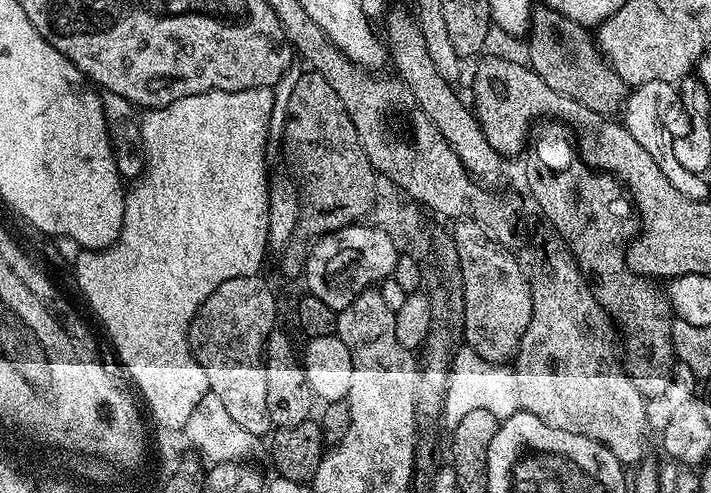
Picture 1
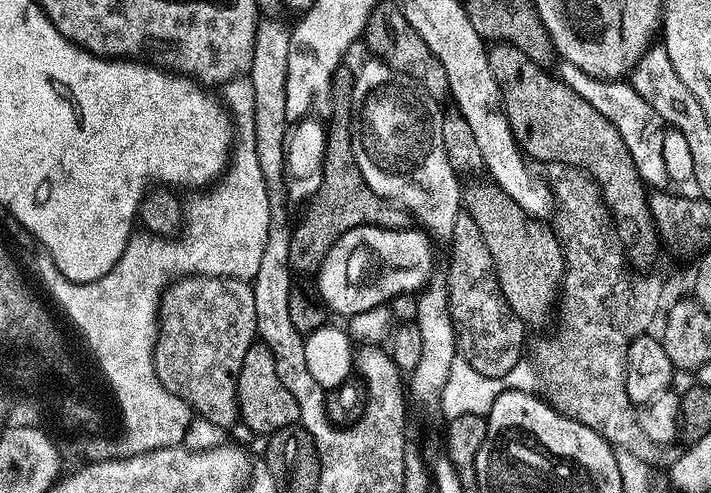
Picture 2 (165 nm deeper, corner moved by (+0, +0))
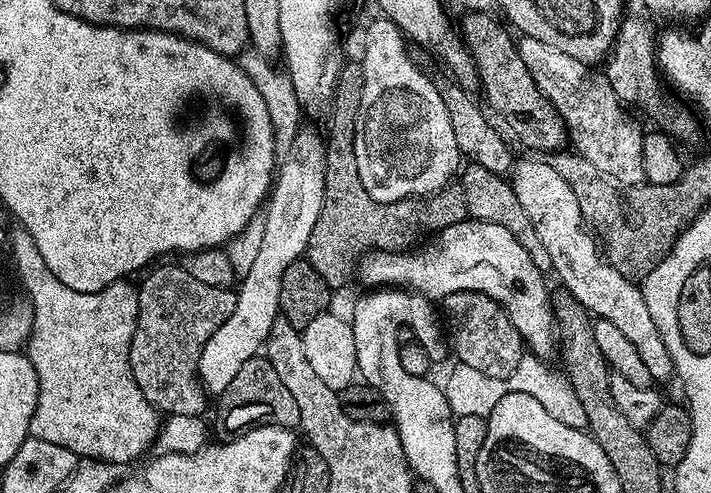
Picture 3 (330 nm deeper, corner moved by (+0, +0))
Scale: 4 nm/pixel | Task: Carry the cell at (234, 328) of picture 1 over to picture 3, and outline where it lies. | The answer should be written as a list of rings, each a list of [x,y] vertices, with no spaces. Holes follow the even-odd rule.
[[[172,262],[156,266],[161,268],[153,267],[147,273],[149,276],[139,281],[138,318],[128,361],[132,377],[157,413],[200,416],[204,404],[198,391],[196,363],[210,334],[230,318],[236,305],[236,293],[228,288],[206,286],[206,282],[198,282],[183,266],[175,268],[168,263]]]

